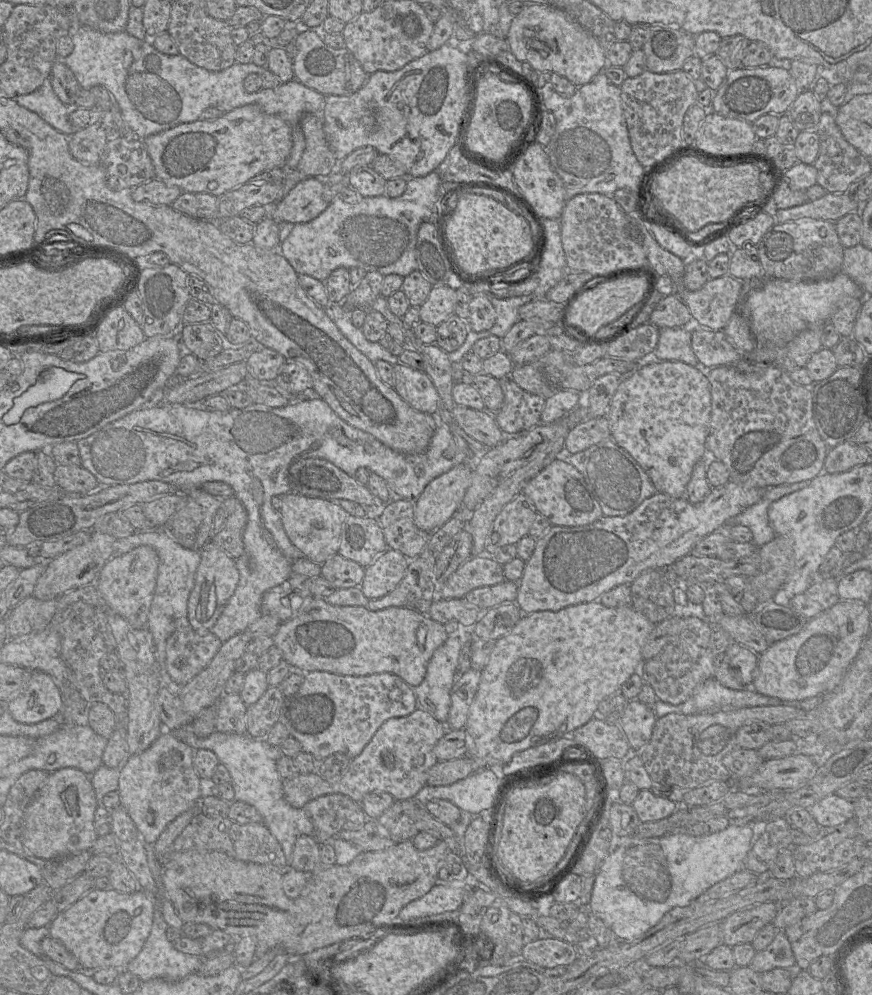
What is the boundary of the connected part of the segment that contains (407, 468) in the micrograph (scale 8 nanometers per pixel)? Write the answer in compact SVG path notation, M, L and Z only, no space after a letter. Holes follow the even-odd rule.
M311 396L292 398L292 401L284 407L273 408L253 403L243 409L231 408L225 412L204 411L193 407L193 405L183 404L148 406L109 423L76 443L81 457L81 466L97 478L100 486L157 480L173 486L174 492L179 492L195 500L203 508L203 522L199 528L193 550L201 550L205 544L211 541L213 520L217 510L223 505L221 499L205 492L202 485L205 482L222 481L232 487L234 496L241 501L247 512L248 520L243 533L244 553L235 559L239 571L237 587L211 628L211 632L221 642L225 642L236 634L244 632L249 625L263 615L260 608L263 594L287 580L293 574L292 562L302 556L285 532L280 511L274 509L271 503L274 496L283 496L283 494L291 492L288 471L295 461L306 458L322 458L353 477L359 468L367 468L385 480L393 494L392 500L403 498L414 501L433 479L467 461L467 455L458 447L452 458L443 456L443 451L449 447L455 434L461 436L469 446L480 454L488 449L482 443L469 439L454 422L452 424L439 423L424 452L402 453L384 445L368 432L351 426L341 419L323 399ZM416 466L423 470L422 475L417 476Z

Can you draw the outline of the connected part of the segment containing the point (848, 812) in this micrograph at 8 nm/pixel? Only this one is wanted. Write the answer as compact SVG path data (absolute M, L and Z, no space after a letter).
M831 794L816 802L808 811L818 825L825 828L837 828L854 816L853 801Z

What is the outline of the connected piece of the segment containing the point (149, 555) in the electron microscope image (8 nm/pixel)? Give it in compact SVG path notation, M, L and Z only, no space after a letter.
M141 545L125 554L110 558L93 584L108 610L126 619L135 629L145 628L156 588L158 566L156 550L151 546Z

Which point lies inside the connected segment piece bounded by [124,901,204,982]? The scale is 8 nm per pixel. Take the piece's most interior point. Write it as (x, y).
(158, 958)

